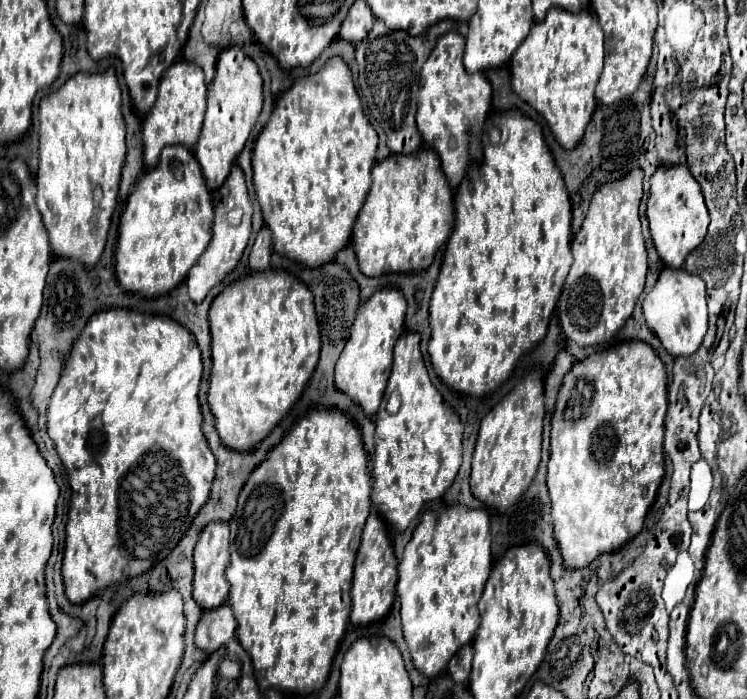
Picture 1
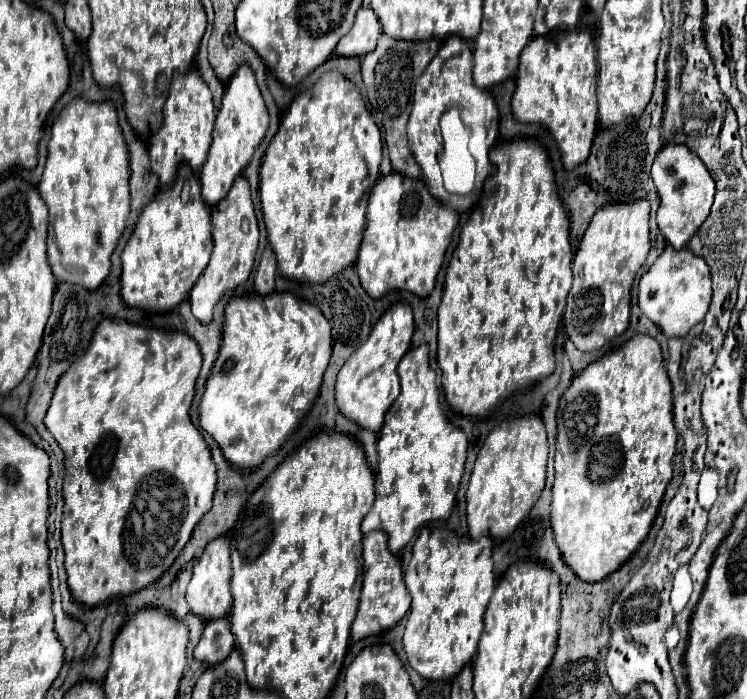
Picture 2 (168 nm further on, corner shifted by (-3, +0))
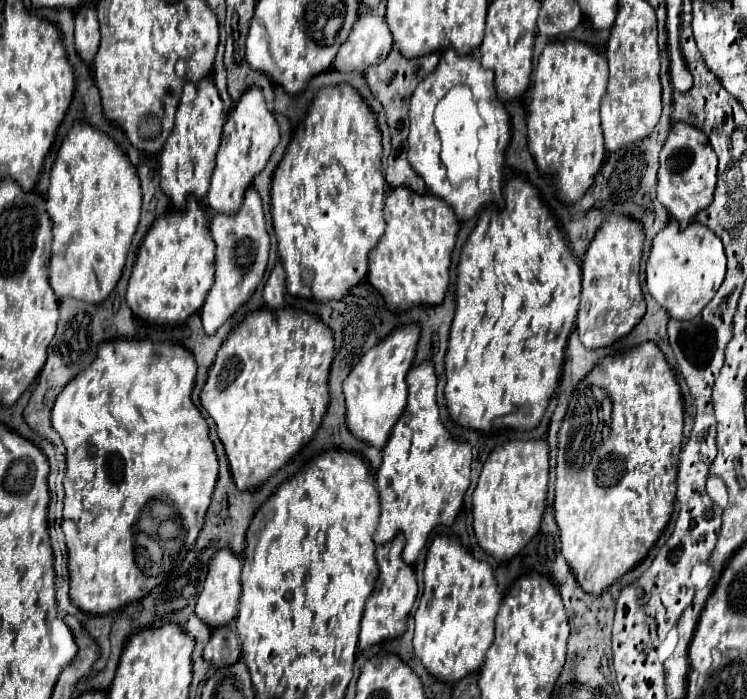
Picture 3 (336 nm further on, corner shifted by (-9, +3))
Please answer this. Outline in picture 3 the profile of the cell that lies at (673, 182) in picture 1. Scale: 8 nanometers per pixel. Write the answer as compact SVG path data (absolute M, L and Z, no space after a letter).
M675 123L663 145L657 199L667 207L669 215L685 229L695 221L697 213L707 209L713 203L717 187L717 157L711 149L707 135L699 133L693 125Z

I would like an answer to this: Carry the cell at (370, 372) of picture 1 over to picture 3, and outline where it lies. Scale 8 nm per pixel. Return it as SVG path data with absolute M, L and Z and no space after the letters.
M417 323L393 329L385 339L381 339L359 359L359 363L351 369L351 373L343 381L343 395L347 403L347 415L345 415L347 427L351 429L351 433L355 433L355 437L361 437L363 441L375 445L377 449L383 449L395 421L399 419L399 413L403 413L407 405L405 375L413 365L417 341L419 341Z

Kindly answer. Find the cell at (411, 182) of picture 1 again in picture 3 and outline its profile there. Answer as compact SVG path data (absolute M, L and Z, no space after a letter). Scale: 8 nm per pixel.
M395 187L387 191L385 201L385 221L387 229L381 237L379 245L369 253L369 283L385 297L389 309L407 309L411 305L439 305L445 297L449 285L449 265L451 265L451 251L455 247L459 219L451 205L431 193L415 193L409 187Z

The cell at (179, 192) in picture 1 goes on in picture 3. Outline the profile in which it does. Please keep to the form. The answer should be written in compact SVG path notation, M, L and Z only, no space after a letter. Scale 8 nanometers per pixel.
M189 197L183 211L171 211L159 215L149 227L143 243L137 249L125 299L131 311L149 323L157 323L157 325L183 323L189 315L201 309L205 295L213 285L213 273L215 273L215 241L209 233L209 215L195 197Z

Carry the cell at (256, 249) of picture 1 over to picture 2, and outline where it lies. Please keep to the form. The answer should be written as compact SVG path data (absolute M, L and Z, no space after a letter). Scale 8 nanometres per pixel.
M265 250L255 272L255 288L261 296L267 296L275 290L275 274L277 274L275 254L273 250Z

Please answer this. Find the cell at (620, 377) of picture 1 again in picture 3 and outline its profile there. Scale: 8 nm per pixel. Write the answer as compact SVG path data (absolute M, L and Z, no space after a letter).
M647 341L621 355L603 357L577 385L559 429L555 521L561 531L561 555L583 591L599 595L633 569L659 539L675 501L677 463L683 443L683 397L661 349Z

